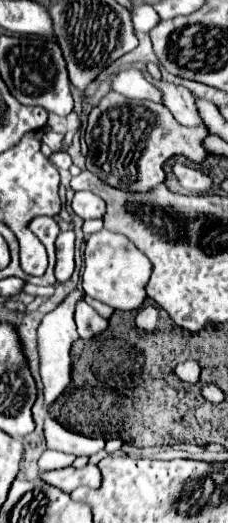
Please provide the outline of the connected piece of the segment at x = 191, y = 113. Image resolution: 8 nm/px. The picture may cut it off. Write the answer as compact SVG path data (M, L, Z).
M145 73L145 77L163 91L163 105L175 115L175 119L179 123L183 123L187 127L205 125L199 111L197 111L195 97L185 87L173 85L173 83L167 83L167 81L155 81L155 79L149 77L149 73Z

